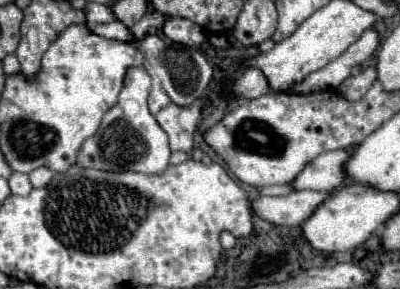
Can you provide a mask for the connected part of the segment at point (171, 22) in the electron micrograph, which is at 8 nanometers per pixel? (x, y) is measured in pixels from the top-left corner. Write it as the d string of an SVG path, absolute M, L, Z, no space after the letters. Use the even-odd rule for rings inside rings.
M169 17L165 19L163 23L163 33L175 41L175 43L181 43L181 45L189 45L189 47L195 47L195 45L201 45L205 41L205 33L199 25L195 25L193 21L189 19L181 19L181 17Z

